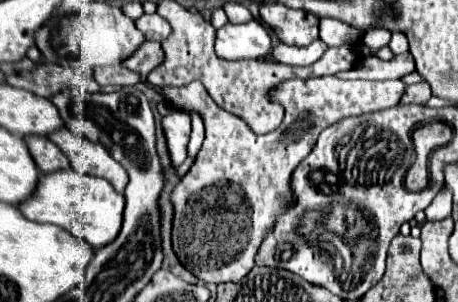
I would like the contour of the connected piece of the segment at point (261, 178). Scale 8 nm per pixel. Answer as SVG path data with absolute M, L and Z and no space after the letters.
M337 77L287 79L273 93L277 93L277 103L283 105L285 117L275 131L255 135L239 117L221 111L197 81L159 91L167 105L199 113L205 125L203 155L195 159L171 193L173 251L179 263L201 281L237 283L249 273L269 225L291 203L289 177L293 169L311 153L323 129L347 115L381 111L399 101L423 105L431 99L429 83L405 87L403 81L343 81Z

